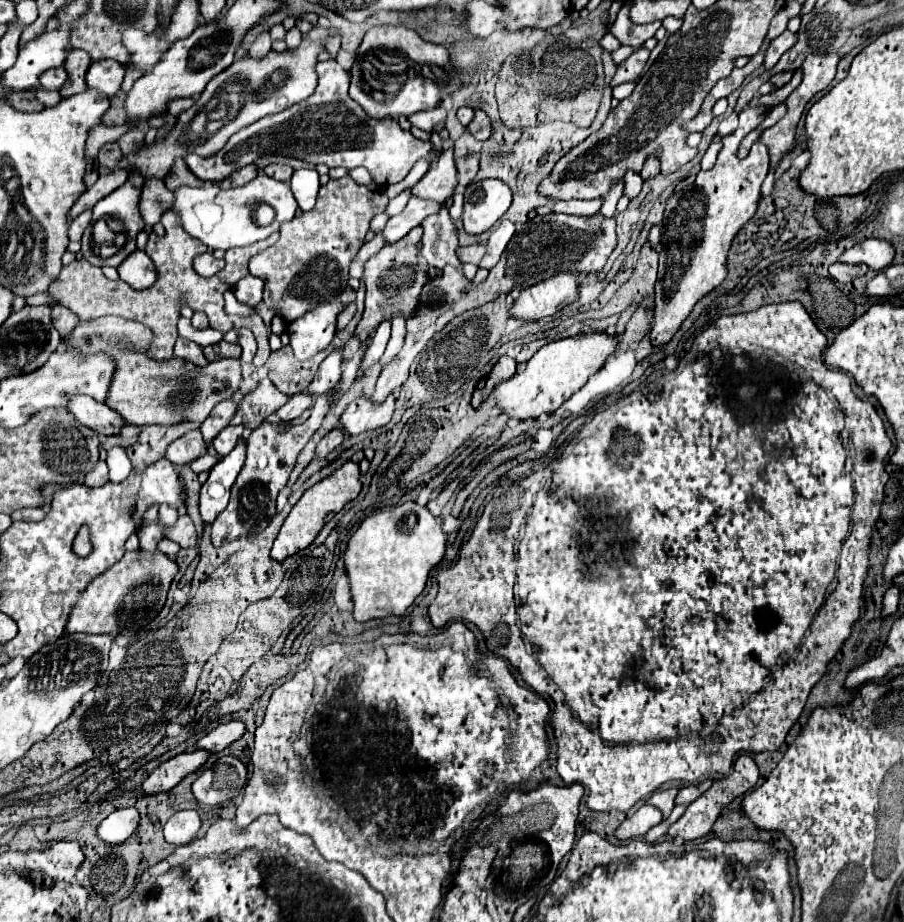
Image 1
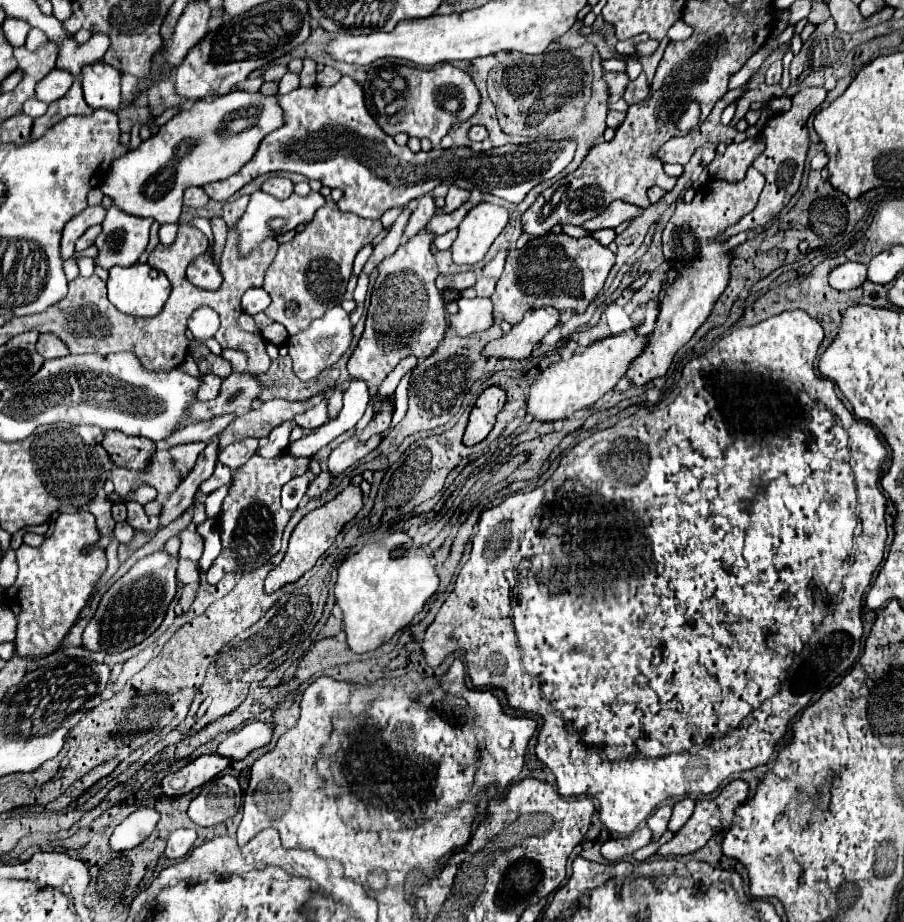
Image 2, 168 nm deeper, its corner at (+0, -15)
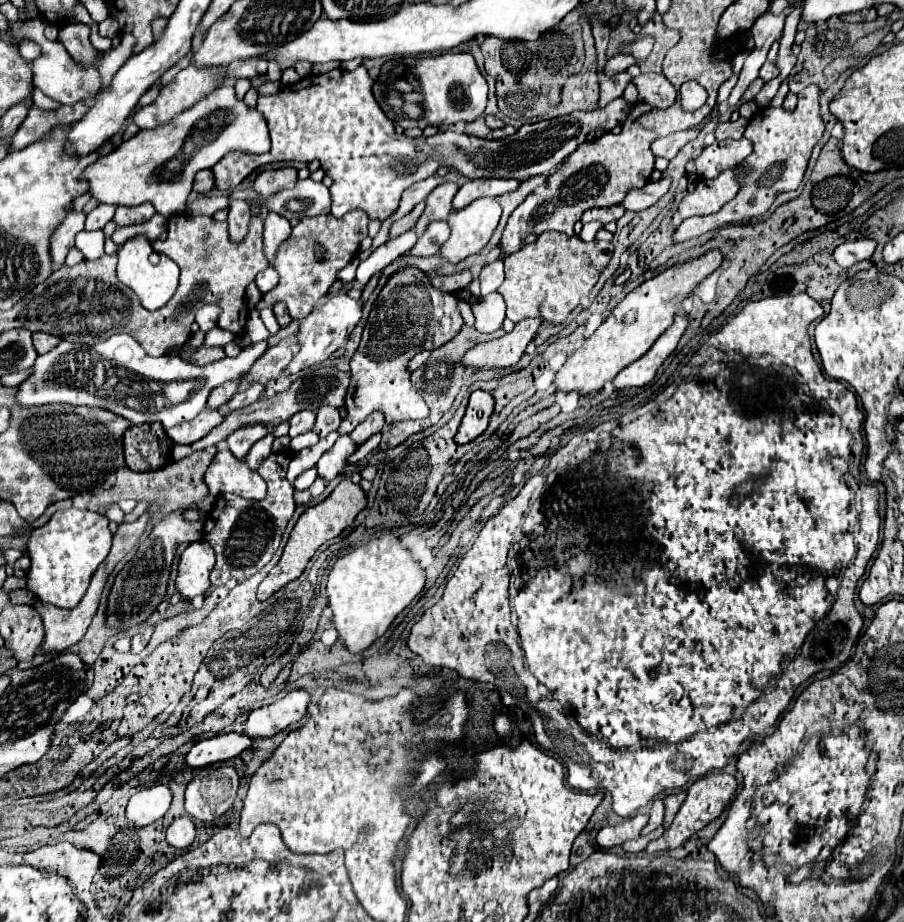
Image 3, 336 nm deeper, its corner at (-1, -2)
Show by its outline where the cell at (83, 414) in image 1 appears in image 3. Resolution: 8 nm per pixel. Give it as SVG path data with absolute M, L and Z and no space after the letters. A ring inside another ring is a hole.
M134 425L124 433L126 465L132 471L156 471L156 469L162 469L172 459L172 447L174 447L174 443L166 435L166 431L160 429L160 433L156 433L154 425Z

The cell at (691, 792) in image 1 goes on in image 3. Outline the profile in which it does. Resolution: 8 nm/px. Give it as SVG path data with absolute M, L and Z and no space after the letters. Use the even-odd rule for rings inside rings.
M680 791L680 793L674 793L674 795L664 797L664 807L666 807L666 815L664 815L664 829L668 829L668 827L670 827L670 823L672 823L672 819L674 819L674 815L678 813L680 805L684 803L684 799L686 799L686 791Z

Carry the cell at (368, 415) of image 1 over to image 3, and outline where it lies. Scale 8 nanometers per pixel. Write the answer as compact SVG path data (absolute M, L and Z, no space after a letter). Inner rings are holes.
M342 435L336 439L336 443L320 457L320 461L316 463L318 469L318 477L322 477L324 481L332 481L346 465L346 457L350 453L354 453L358 447L350 441L348 435Z

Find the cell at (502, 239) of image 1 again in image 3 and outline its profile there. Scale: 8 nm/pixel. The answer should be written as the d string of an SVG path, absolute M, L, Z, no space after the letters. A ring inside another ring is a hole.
M496 259L494 263L486 265L480 273L480 285L482 285L482 295L488 295L488 293L494 293L500 283L504 281L504 265L500 259Z

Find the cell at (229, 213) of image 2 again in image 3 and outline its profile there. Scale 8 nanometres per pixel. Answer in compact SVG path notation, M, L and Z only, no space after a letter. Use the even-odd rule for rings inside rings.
M230 201L228 213L228 235L232 243L240 243L248 233L250 223L250 207L246 201Z

